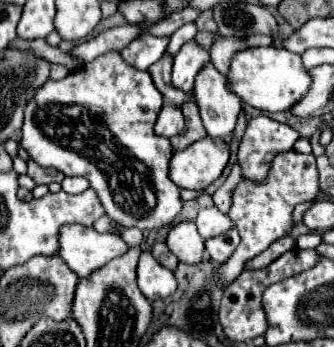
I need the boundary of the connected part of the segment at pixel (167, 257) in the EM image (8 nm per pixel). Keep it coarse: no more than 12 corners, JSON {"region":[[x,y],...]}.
{"region":[[165,243],[151,249],[151,255],[167,269],[179,265]]}

